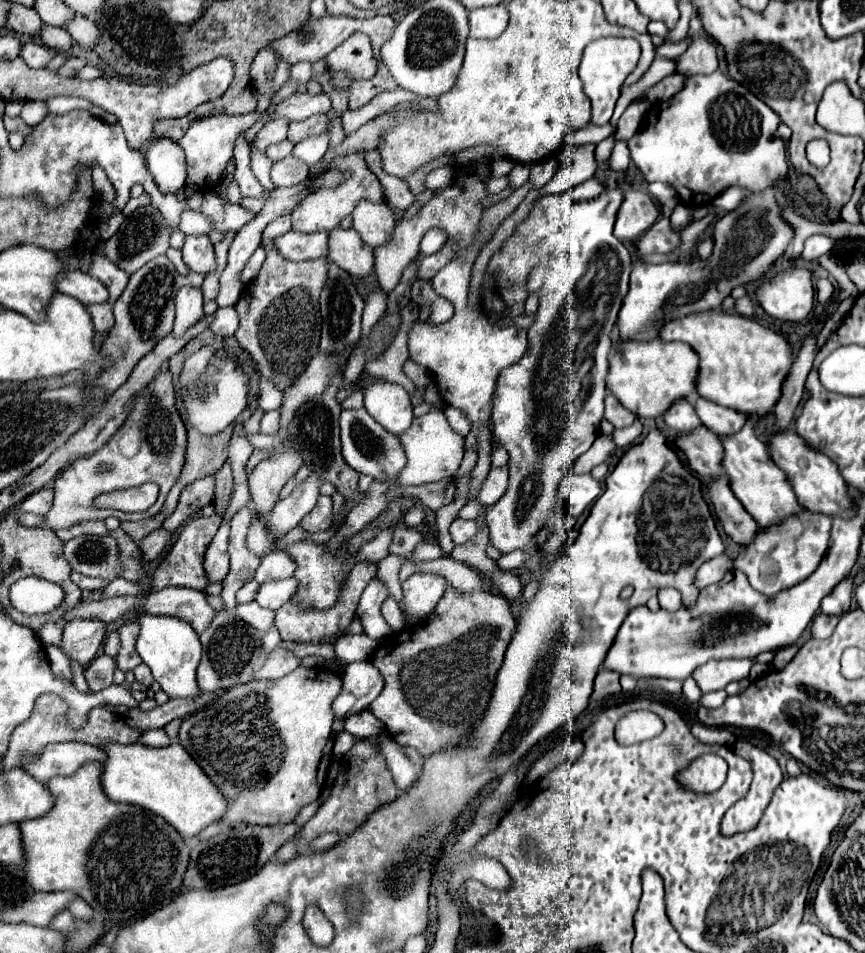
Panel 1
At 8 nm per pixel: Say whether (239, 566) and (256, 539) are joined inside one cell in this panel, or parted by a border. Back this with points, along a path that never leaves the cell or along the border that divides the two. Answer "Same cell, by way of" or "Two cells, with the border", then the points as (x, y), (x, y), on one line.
Two cells, with the border (254, 514), (252, 525), (249, 529), (249, 534), (247, 535), (247, 545), (249, 549), (252, 549), (252, 552), (255, 552), (259, 557), (261, 557)

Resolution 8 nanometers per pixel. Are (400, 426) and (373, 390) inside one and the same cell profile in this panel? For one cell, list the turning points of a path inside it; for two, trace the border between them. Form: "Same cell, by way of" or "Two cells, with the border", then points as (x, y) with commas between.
Same cell, by way of (388, 420)

